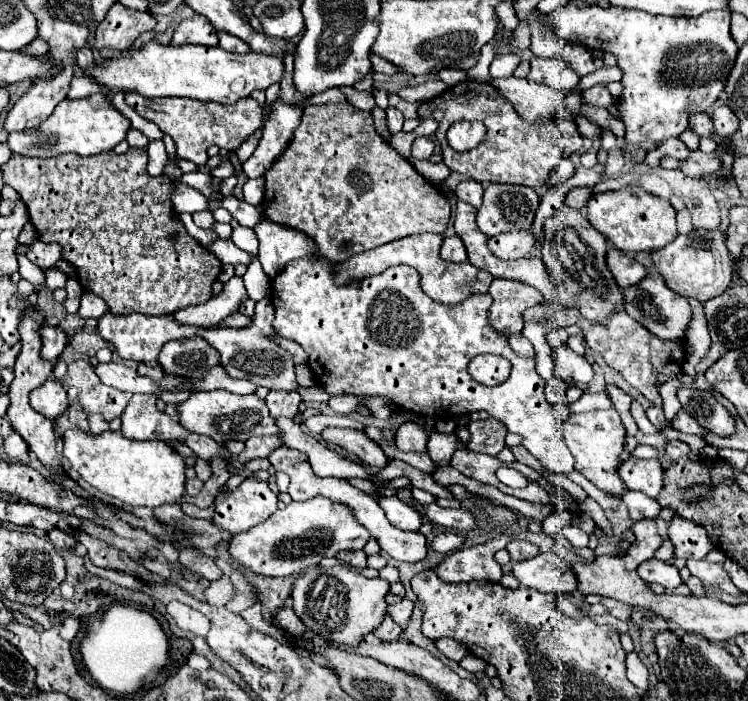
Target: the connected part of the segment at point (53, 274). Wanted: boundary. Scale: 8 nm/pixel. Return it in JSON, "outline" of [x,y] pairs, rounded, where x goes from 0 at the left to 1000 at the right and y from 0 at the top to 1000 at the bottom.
{"outline":[[[67,382],[67,385],[61,385],[59,391],[61,391],[61,405],[64,405],[64,411],[67,411],[67,414],[86,411],[86,405],[88,405],[88,397],[91,397],[91,394],[88,394],[83,385],[78,385],[78,388],[75,388],[75,382]]]}

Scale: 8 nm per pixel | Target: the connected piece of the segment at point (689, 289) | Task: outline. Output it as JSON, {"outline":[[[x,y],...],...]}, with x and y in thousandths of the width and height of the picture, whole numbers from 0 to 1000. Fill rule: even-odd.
{"outline":[[[936,325],[925,328],[922,334],[909,334],[898,348],[872,359],[872,374],[890,399],[893,411],[917,425],[930,425],[936,431],[944,431],[949,425],[963,422],[976,408],[979,368],[971,354],[971,334],[960,325],[957,328]]]}

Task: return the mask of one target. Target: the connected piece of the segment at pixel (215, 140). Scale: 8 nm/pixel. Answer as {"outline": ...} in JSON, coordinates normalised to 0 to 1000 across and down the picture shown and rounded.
{"outline":[[[168,134],[168,148],[176,151],[187,165],[206,174],[219,191],[227,191],[235,203],[235,217],[241,225],[259,231],[262,237],[278,234],[275,214],[281,208],[316,214],[340,185],[350,180],[350,154],[342,143],[326,140],[316,148],[289,148],[289,146],[267,146],[257,140],[225,140],[219,143],[219,160],[214,160],[214,143],[201,143],[187,134]]]}

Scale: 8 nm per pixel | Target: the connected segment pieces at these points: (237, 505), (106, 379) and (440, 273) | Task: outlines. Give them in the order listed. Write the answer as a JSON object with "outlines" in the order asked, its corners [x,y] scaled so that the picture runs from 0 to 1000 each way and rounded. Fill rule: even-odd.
{"outlines":[[[[329,682],[316,699],[310,699],[307,705],[297,705],[299,696],[294,699],[294,705],[289,708],[289,736],[286,736],[286,748],[291,753],[299,753],[307,762],[321,762],[329,759],[332,753],[353,745],[361,733],[369,730],[369,705],[361,699],[358,688],[345,688],[337,682]]],[[[144,516],[144,519],[131,519],[128,525],[128,534],[131,539],[142,548],[142,551],[150,551],[155,556],[163,556],[163,559],[174,559],[174,562],[182,562],[182,559],[201,559],[201,562],[209,562],[209,548],[187,534],[182,534],[179,528],[163,522],[163,519],[155,519],[155,516]]],[[[559,334],[559,337],[543,337],[527,345],[519,345],[513,351],[505,351],[500,357],[492,357],[487,362],[476,362],[468,371],[463,371],[460,377],[455,377],[455,391],[449,391],[449,399],[455,399],[455,405],[460,405],[465,397],[489,397],[495,391],[508,391],[513,388],[519,379],[527,377],[545,377],[551,382],[556,382],[564,394],[564,414],[583,431],[596,434],[596,437],[607,437],[620,431],[626,422],[631,419],[652,419],[652,411],[658,405],[658,394],[650,385],[642,385],[636,379],[631,379],[628,374],[620,377],[607,377],[607,374],[594,374],[587,364],[587,350],[592,345],[592,337],[583,334]]]]}

